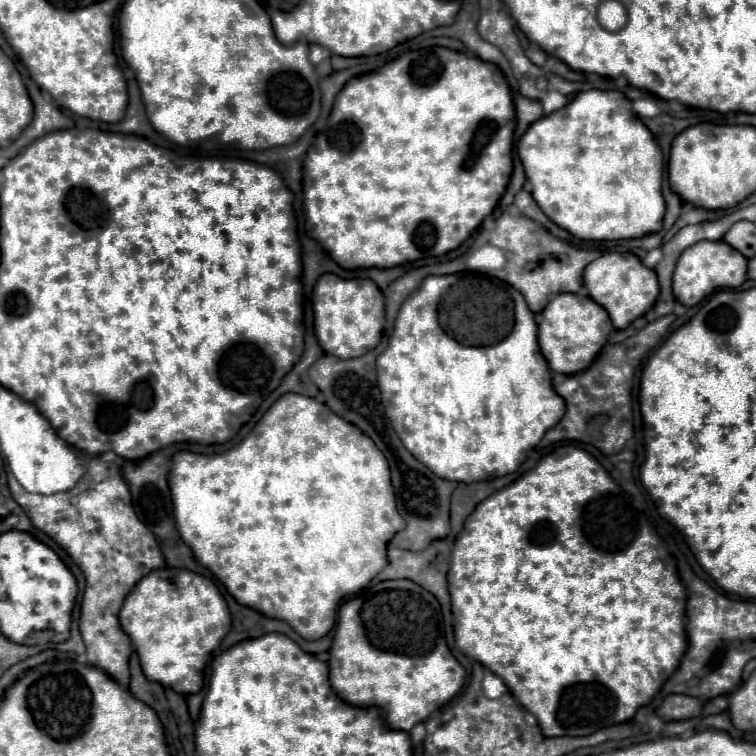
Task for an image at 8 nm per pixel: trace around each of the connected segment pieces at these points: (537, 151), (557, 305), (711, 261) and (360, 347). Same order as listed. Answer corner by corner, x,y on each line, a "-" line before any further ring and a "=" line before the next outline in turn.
584,91
566,107
534,121
518,143
518,157
532,183
538,207
562,229
584,241
616,241
642,237
662,229
662,151
648,127
632,113
630,101
618,91
=
560,293
538,315
538,345
552,371
570,375
590,367
590,363
608,341
610,327
612,323
608,313
590,297
582,299
574,293
=
700,241
682,253
676,263
674,277
672,277
672,293
674,297
686,305
694,307
704,297
712,295
716,289
736,289
746,281
746,263
748,259
742,257
734,247
726,245
724,241
=
332,273
322,275
312,291
312,309
316,339
328,355
354,359
362,357
380,343
384,327
384,297
374,281
340,279

